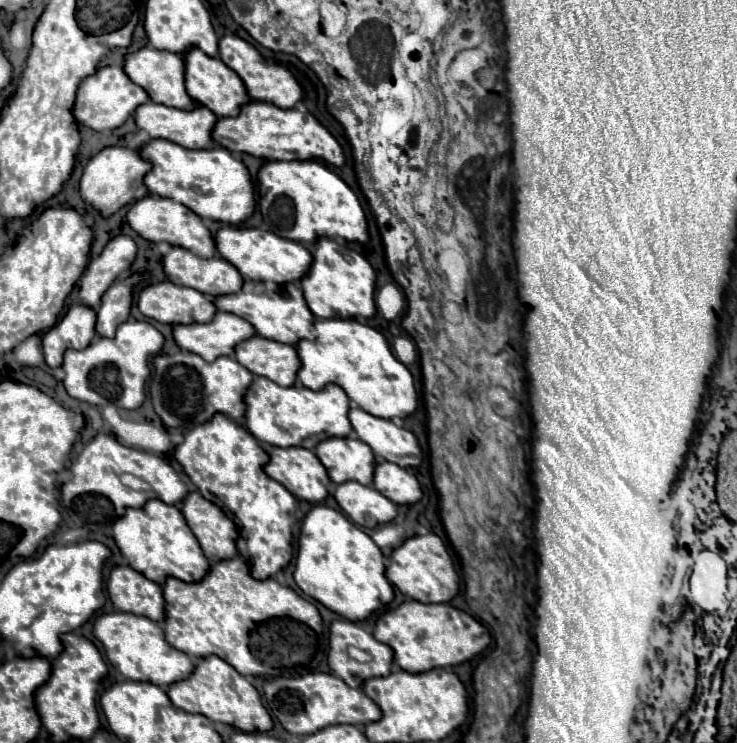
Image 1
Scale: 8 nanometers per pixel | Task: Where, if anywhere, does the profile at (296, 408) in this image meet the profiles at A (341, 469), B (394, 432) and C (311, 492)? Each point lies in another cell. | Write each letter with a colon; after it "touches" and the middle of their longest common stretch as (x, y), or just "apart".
A: touches (331, 437)
B: touches (349, 419)
C: touches (293, 446)

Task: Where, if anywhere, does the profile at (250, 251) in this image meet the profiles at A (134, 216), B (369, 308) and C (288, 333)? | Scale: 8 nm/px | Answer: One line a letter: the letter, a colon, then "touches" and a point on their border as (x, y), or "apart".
A: touches (214, 245)
B: touches (307, 270)
C: touches (270, 281)

